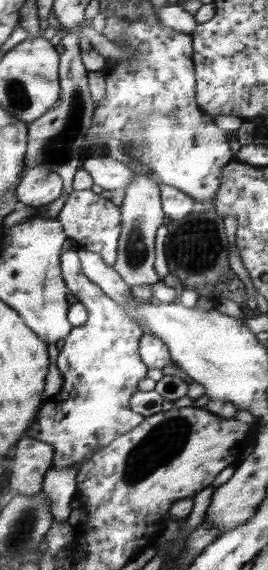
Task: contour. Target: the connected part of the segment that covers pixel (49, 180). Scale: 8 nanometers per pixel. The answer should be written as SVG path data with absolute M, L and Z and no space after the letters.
M41 166L27 170L18 185L19 201L40 209L48 207L49 203L61 197L63 179L54 171L50 171L52 168Z

